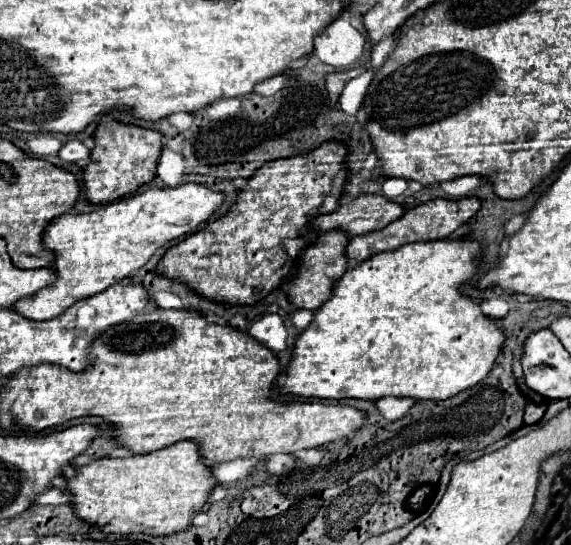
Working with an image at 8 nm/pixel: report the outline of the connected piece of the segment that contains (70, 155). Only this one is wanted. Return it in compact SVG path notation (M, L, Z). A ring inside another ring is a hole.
M69 140L61 150L59 150L59 158L65 162L79 162L89 158L89 150L79 142L79 140Z

